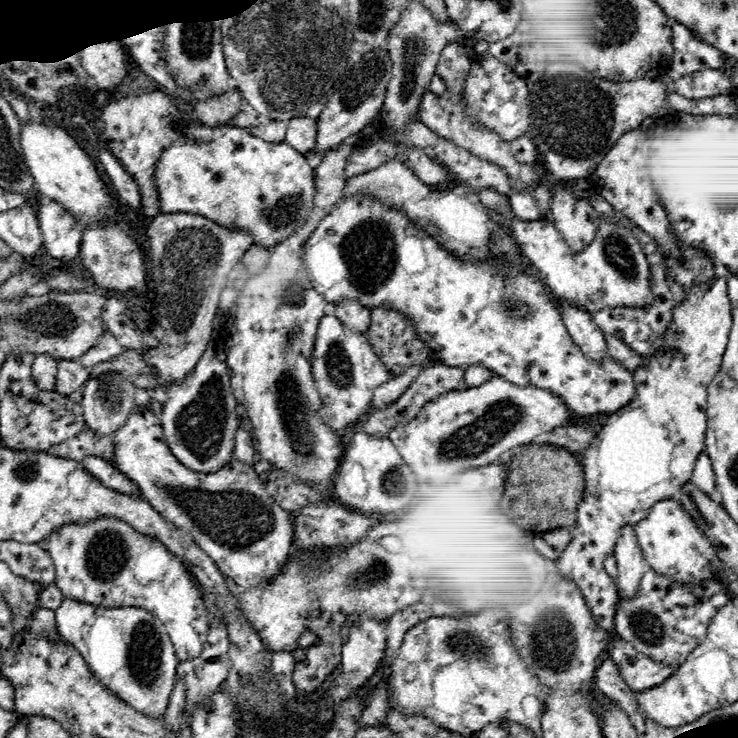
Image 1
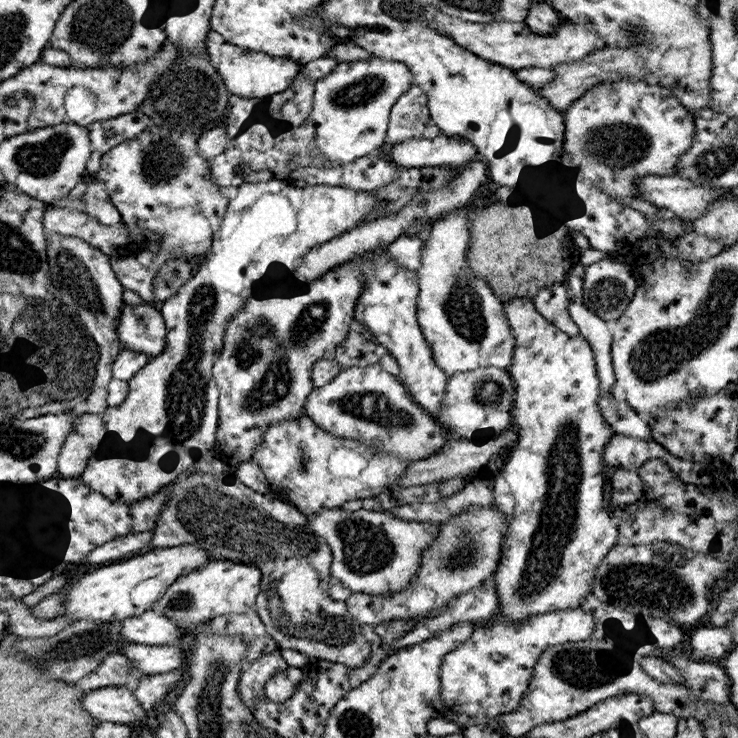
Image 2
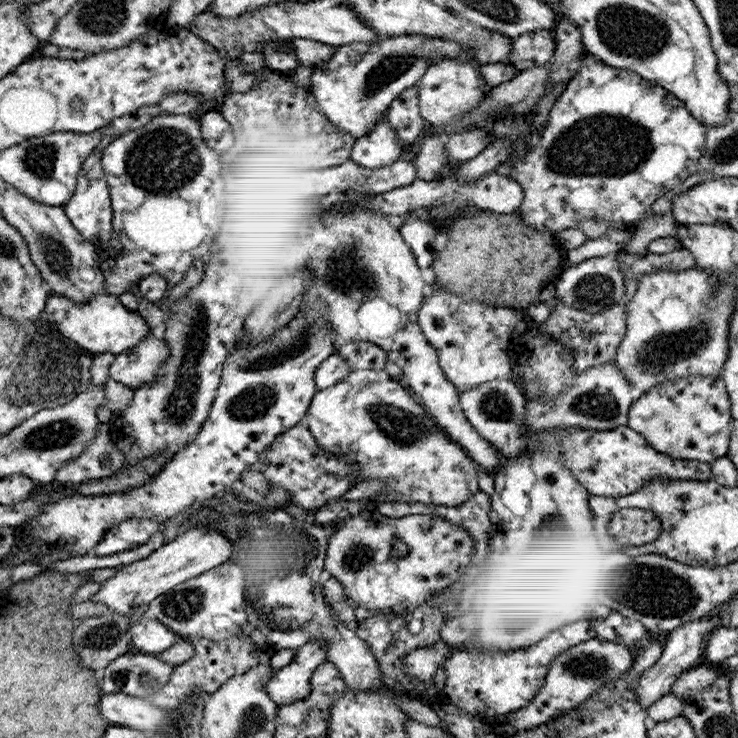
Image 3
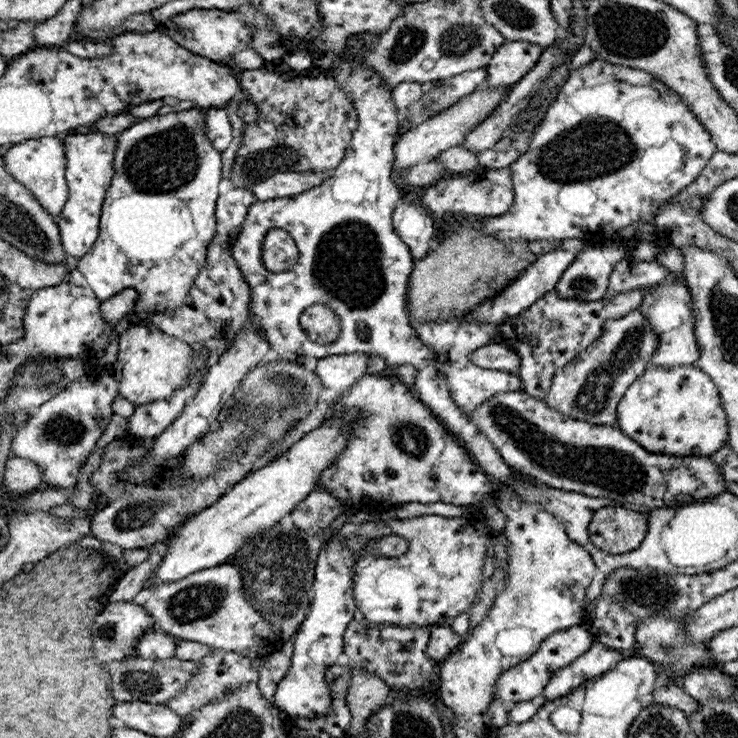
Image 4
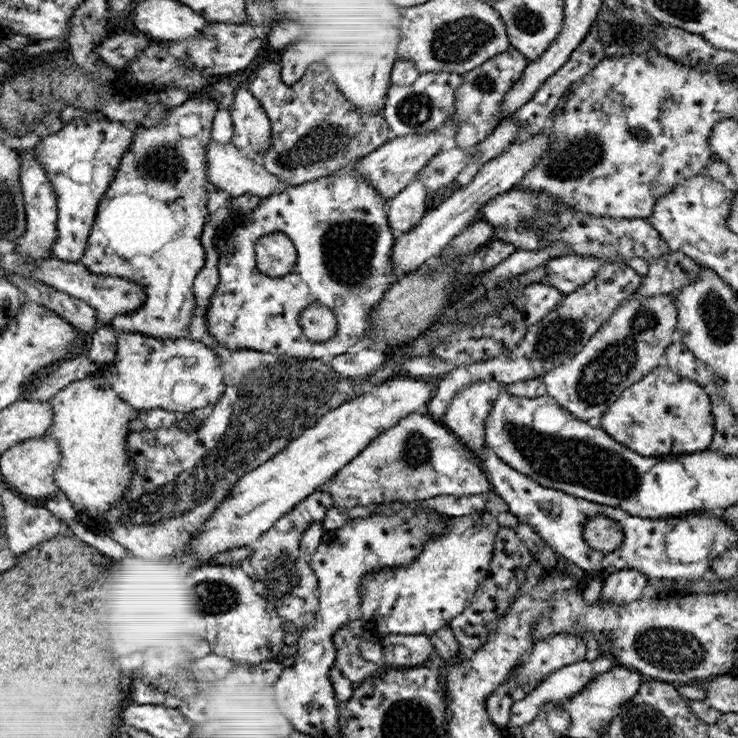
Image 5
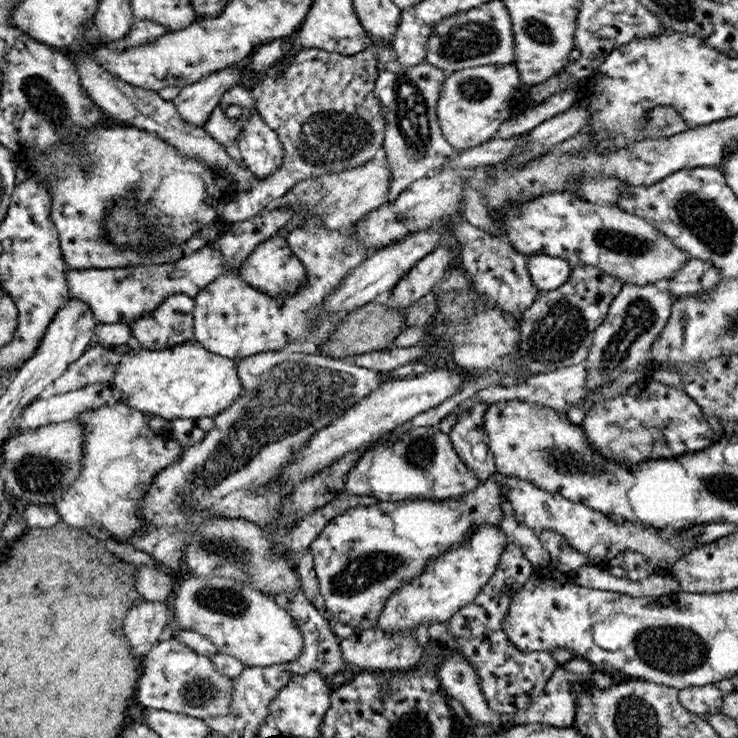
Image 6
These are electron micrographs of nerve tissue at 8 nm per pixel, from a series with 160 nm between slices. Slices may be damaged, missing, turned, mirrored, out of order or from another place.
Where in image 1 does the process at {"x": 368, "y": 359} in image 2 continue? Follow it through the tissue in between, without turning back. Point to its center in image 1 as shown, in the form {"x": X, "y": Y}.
{"x": 394, "y": 340}

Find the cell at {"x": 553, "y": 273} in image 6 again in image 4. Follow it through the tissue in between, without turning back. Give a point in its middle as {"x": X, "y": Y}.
{"x": 586, "y": 281}

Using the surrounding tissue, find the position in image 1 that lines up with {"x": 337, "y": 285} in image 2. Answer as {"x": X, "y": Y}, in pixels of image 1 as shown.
{"x": 440, "y": 314}

